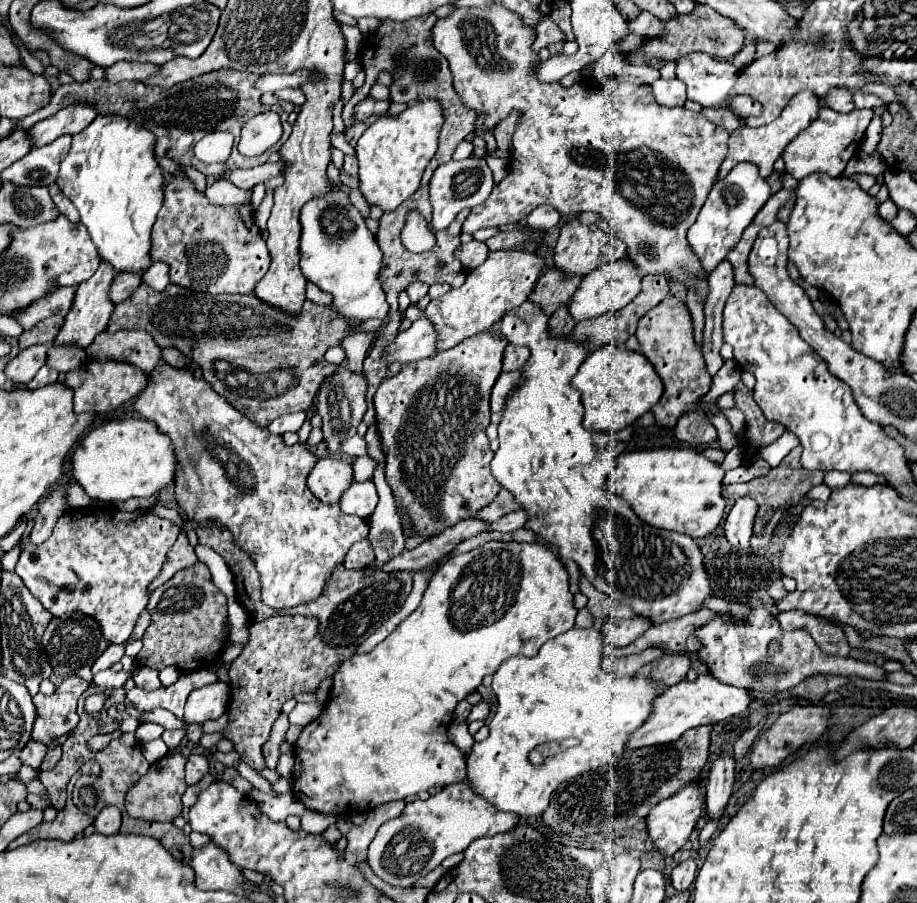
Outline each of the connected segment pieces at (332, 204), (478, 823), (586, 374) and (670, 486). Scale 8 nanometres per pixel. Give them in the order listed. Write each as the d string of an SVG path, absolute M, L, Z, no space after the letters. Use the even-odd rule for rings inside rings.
M331 191L327 197L309 201L301 211L301 271L307 277L307 281L315 283L321 291L333 295L333 305L337 315L345 321L357 323L367 319L385 319L389 313L389 303L385 299L385 289L381 283L381 271L383 271L383 251L375 239L375 235L367 229L361 213L345 205L345 199L349 199L343 191Z
M465 783L443 787L429 799L415 799L405 805L403 813L383 823L369 845L371 869L393 887L411 887L415 881L431 873L449 855L461 853L471 841L511 831L519 817L489 807L487 801L473 797Z
M601 345L589 353L571 383L581 391L585 407L583 427L591 431L605 431L609 435L631 427L641 415L651 411L663 395L663 381L647 357L639 351L629 351L617 345Z
M739 444L726 454L721 465L705 459L695 449L659 447L627 451L617 457L615 469L609 473L609 483L613 491L631 505L639 519L653 527L679 531L697 539L709 535L719 525L725 511L725 499L721 497L724 465L739 466L742 458L743 447Z

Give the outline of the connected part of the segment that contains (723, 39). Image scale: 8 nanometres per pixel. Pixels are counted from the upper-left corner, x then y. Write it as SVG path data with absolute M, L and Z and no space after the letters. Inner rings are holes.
M697 3L691 13L675 15L675 17L663 21L663 33L659 37L647 39L643 45L639 45L635 55L633 53L627 55L627 61L633 65L647 65L653 59L669 61L669 59L689 55L693 51L703 51L703 53L709 53L711 57L729 61L735 57L735 53L739 53L743 49L743 45L745 45L745 33L729 17L719 15L709 5Z

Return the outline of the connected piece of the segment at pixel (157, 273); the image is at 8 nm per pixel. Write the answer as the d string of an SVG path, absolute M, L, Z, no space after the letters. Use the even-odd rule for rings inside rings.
M157 261L149 267L149 271L143 275L143 281L151 285L155 291L163 291L170 284L169 265Z

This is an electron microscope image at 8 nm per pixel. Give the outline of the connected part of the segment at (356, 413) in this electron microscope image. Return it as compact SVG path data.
M339 367L333 375L325 377L325 383L321 383L321 391L319 391L319 397L317 397L317 413L323 419L323 425L321 425L323 443L325 443L329 455L355 461L355 457L349 457L347 453L343 453L341 443L357 433L357 425L361 423L361 419L363 419L363 415L367 411L365 391L367 391L365 377L363 375L355 375L345 367Z

